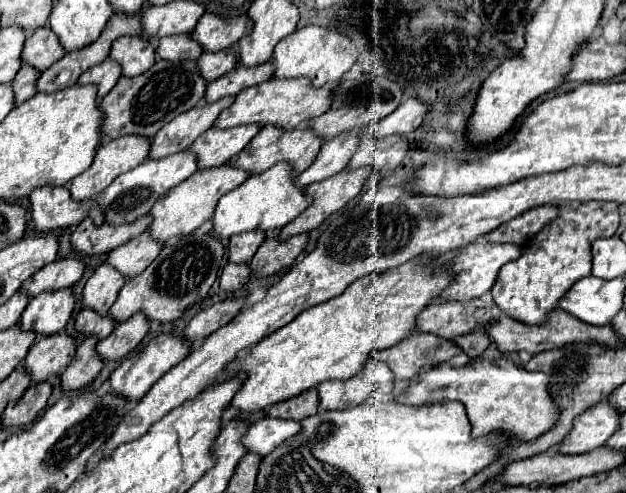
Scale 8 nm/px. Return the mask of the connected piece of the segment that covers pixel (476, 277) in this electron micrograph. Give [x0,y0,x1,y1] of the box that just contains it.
[441,242,521,300]

